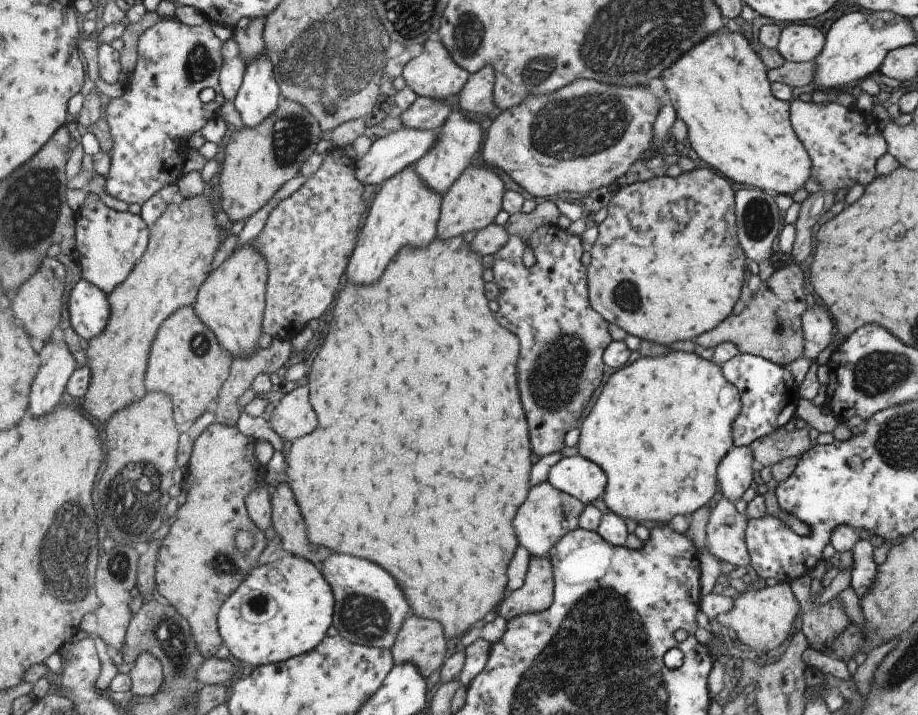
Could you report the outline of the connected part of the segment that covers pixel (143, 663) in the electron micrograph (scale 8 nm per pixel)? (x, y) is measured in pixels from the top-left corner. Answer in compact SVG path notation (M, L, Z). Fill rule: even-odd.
M142 652L131 666L129 676L135 695L153 696L164 684L164 664L152 652Z

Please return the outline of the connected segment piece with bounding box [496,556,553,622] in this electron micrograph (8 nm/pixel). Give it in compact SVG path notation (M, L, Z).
M547 557L528 560L524 582L520 588L509 592L498 604L496 613L505 622L515 616L525 616L543 612L552 602L553 574Z

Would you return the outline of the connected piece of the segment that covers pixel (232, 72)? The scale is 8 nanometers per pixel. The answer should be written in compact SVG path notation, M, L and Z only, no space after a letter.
M232 29L233 36L224 42L224 70L221 73L220 83L221 92L223 92L223 104L234 104L236 101L239 89L244 81L248 60L244 57L240 47L240 42L235 38L235 29Z

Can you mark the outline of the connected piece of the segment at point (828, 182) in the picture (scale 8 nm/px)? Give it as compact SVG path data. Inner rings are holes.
M795 98L789 103L789 120L795 136L801 141L810 160L811 178L819 182L820 191L835 193L837 190L849 190L855 184L866 186L876 177L875 163L887 153L887 145L883 130L878 127L871 113L861 112L855 105L848 107L832 102L822 103L802 102Z

